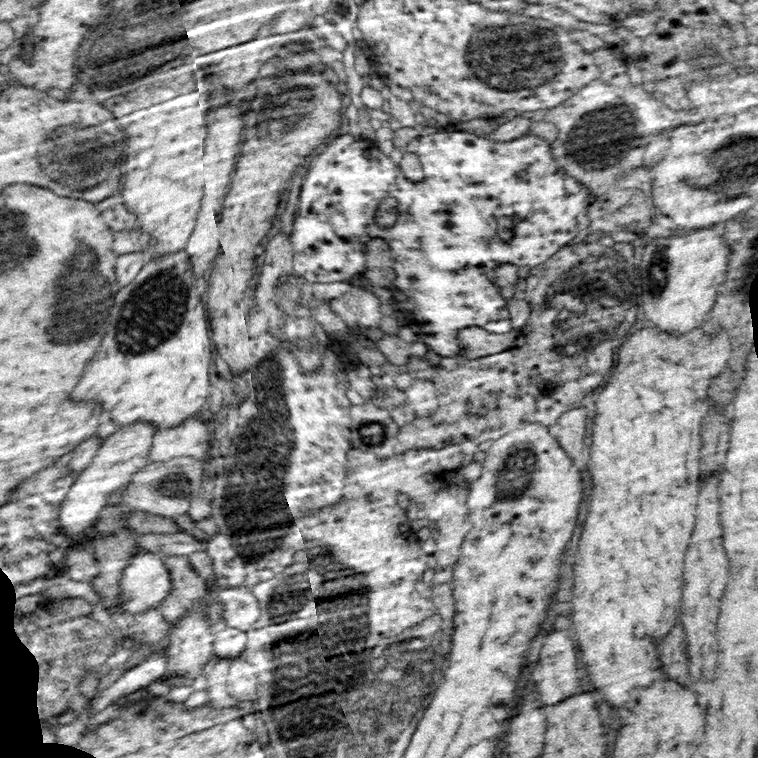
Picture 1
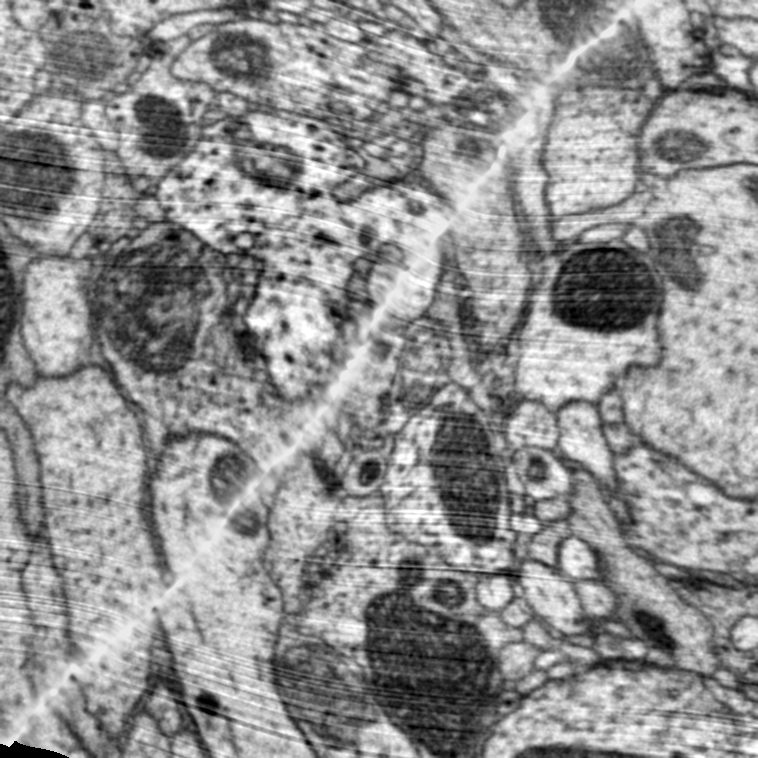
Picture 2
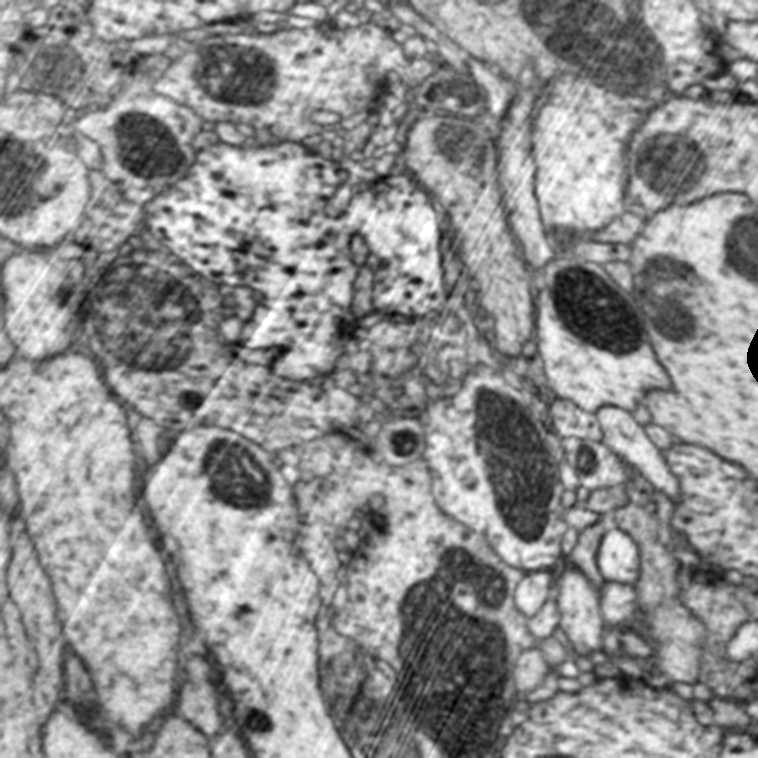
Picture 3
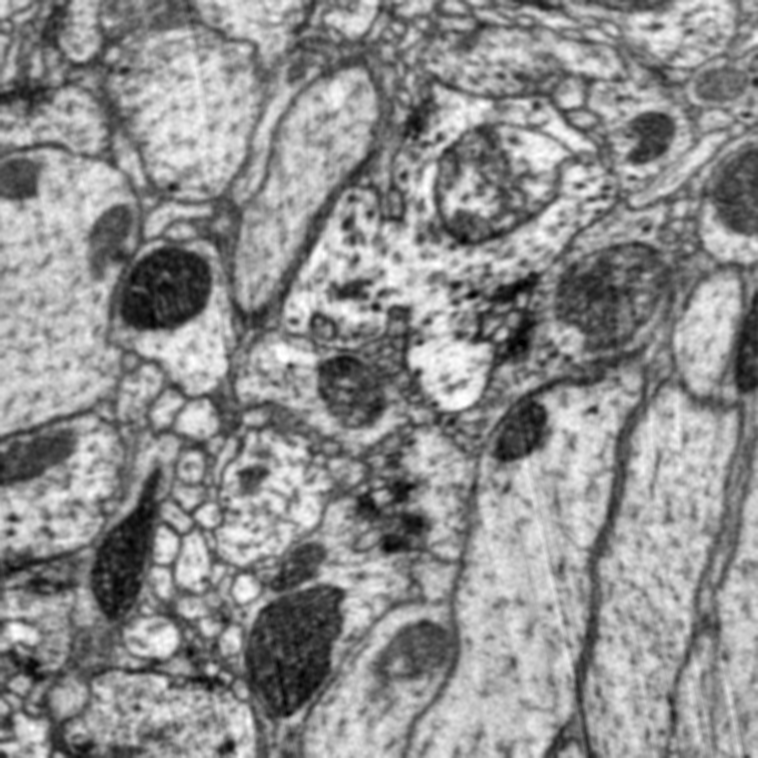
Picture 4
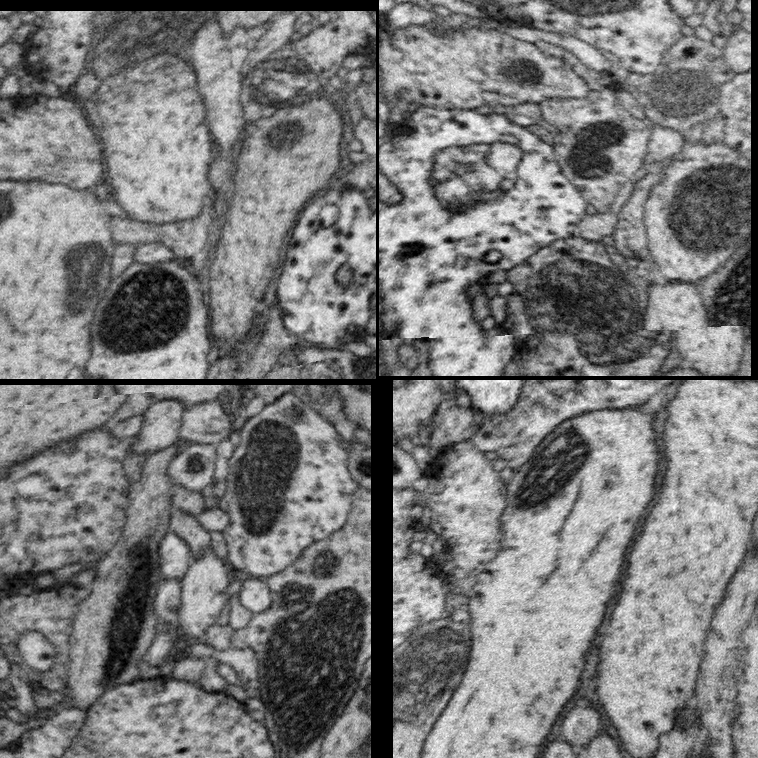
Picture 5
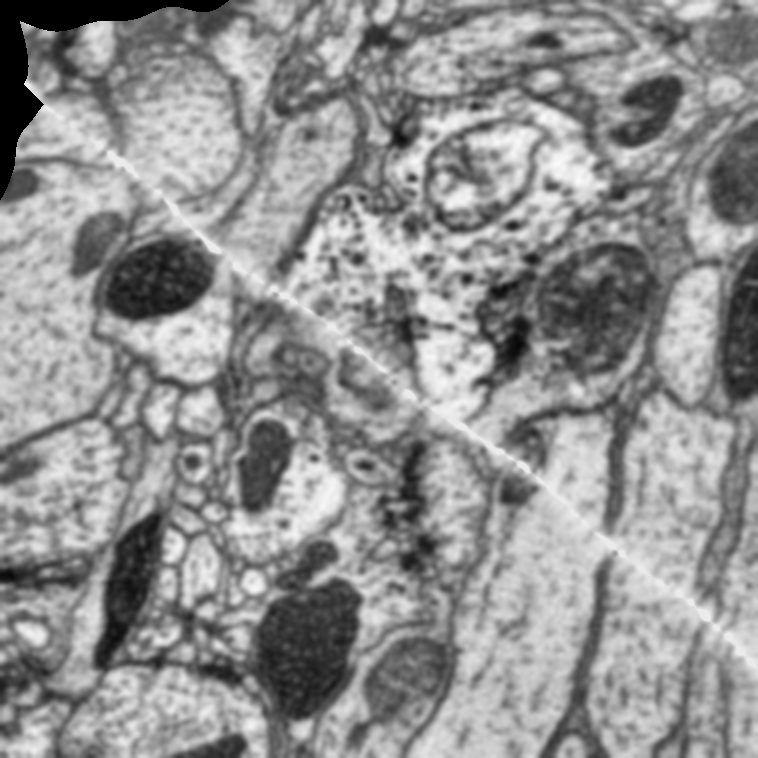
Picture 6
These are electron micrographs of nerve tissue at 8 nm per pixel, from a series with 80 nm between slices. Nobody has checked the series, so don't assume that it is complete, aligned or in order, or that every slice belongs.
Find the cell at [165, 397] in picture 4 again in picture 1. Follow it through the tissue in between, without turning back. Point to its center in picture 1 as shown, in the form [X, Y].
[120, 455]

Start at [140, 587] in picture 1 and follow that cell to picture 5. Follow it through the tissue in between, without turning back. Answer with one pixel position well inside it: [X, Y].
[175, 558]

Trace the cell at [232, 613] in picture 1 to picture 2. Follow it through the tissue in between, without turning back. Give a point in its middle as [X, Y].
[494, 590]

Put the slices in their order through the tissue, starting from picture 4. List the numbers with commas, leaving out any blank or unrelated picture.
4, 6, 5, 2, 3, 1

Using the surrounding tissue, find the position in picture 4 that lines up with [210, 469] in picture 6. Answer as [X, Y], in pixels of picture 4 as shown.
[199, 477]

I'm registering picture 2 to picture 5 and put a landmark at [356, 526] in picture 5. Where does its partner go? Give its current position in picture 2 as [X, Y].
[378, 534]

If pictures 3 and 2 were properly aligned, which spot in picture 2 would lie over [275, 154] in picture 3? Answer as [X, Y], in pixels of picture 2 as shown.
[284, 134]

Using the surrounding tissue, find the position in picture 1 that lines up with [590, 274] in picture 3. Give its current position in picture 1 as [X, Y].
[159, 263]

